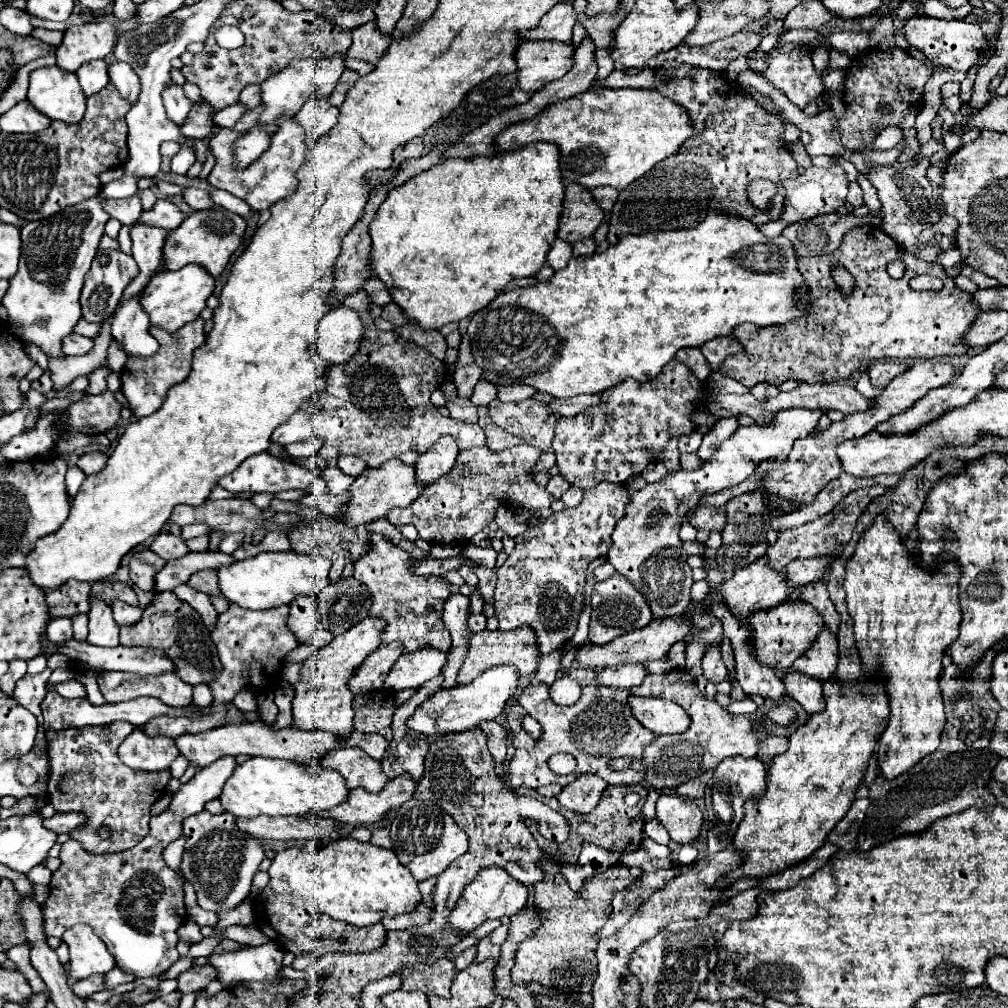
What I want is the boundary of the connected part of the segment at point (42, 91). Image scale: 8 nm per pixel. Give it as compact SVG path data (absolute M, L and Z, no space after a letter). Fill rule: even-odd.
M58 66L38 68L30 74L28 100L52 120L78 124L86 112L86 96L72 72Z

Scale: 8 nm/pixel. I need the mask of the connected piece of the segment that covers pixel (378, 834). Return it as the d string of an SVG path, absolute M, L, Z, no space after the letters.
M388 828L374 830L374 832L372 832L372 838L370 838L370 844L380 846L380 848L388 848L388 850L392 850L392 842L390 842L390 836L388 836Z

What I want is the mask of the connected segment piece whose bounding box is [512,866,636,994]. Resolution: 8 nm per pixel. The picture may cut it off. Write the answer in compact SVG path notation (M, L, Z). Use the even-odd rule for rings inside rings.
M616 866L598 874L596 878L588 878L588 882L584 882L584 890L576 894L570 890L562 874L546 874L546 878L534 886L534 906L540 910L542 926L538 936L532 936L518 946L516 964L512 968L512 982L540 982L542 986L564 992L590 992L592 984L596 982L598 930L612 912L614 894L632 886L634 882L636 878L628 872L626 866Z

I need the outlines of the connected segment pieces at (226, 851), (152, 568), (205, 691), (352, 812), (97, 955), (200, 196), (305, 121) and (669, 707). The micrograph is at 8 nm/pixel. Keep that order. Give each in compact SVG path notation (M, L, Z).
M206 810L183 821L183 834L186 836L186 844L181 870L185 878L198 878L188 880L196 890L198 906L218 914L232 910L240 902L244 902L250 894L252 876L258 872L258 864L264 858L264 846L260 844L260 840L238 830L234 814L222 812L214 816Z
M144 548L144 550L136 552L130 560L130 578L140 590L154 592L156 590L154 576L156 576L156 572L162 570L164 564L166 562L160 556L156 556L152 550Z
M199 684L194 686L193 688L194 704L204 707L208 706L212 701L213 697L207 684Z
M400 774L398 778L390 780L384 790L372 794L364 788L354 788L348 794L348 800L332 810L316 812L316 816L336 818L342 824L374 824L380 822L390 814L390 810L402 806L406 800L412 798L416 782L410 774Z
M76 924L68 928L62 940L70 948L70 972L68 974L76 980L88 978L92 974L106 974L116 966L108 948L88 924Z
M200 188L184 190L184 200L192 210L208 210L214 206L210 194L206 190L200 190Z
M328 98L324 100L308 100L300 114L296 114L296 122L306 130L310 138L320 138L338 122L338 110L332 108Z
M630 696L632 714L636 714L638 722L652 730L654 734L680 734L690 726L690 714L676 702L668 702L664 698L638 698Z

